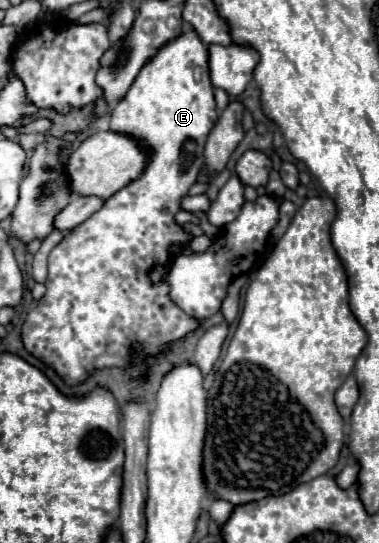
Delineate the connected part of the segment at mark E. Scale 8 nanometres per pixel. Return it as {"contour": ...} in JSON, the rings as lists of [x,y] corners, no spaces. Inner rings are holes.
{"contour":[[[188,28],[158,48],[138,72],[124,100],[118,102],[112,112],[110,130],[136,136],[142,146],[152,152],[152,160],[142,178],[110,196],[94,216],[70,230],[70,234],[50,252],[46,294],[24,320],[24,348],[32,356],[54,366],[68,384],[82,382],[94,368],[126,366],[128,348],[134,344],[144,346],[148,354],[158,354],[168,342],[186,336],[200,324],[168,298],[166,274],[172,262],[170,244],[182,244],[184,254],[192,252],[186,246],[192,236],[174,222],[174,214],[180,210],[180,198],[188,194],[188,188],[198,178],[204,164],[204,142],[216,120],[218,112],[208,72],[208,46],[192,28]]]}

